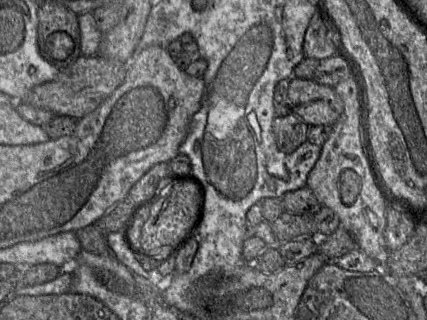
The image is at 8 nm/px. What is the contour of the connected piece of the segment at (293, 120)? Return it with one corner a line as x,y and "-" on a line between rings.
294,113
285,117
275,117
272,130
276,139
277,148
285,153
294,152
301,144
307,141
310,125

